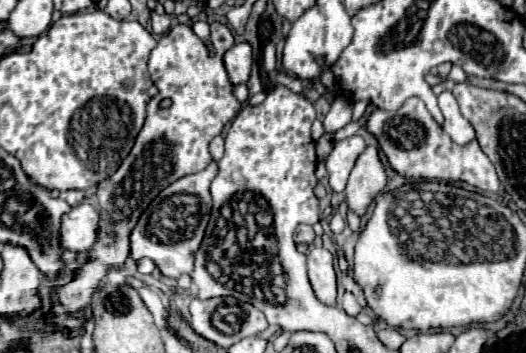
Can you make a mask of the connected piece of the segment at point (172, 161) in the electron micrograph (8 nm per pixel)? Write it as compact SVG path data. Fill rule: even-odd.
M215 22L210 28L210 40L214 46L214 56L210 56L208 46L192 32L186 24L176 24L164 34L156 48L150 52L148 72L152 82L160 90L148 102L146 122L136 136L136 142L116 170L114 176L98 184L98 210L100 210L100 228L98 242L90 250L90 260L78 270L76 278L70 284L56 288L52 322L66 326L70 336L78 336L84 324L82 308L90 304L92 294L96 292L100 280L106 276L110 266L120 266L130 254L130 232L136 226L142 210L148 206L150 196L158 194L162 188L170 186L174 180L204 170L212 158L208 144L218 136L226 122L230 122L242 104L234 96L234 84L228 78L222 56L234 46L234 34L226 24ZM162 100L172 100L168 108L160 108Z

